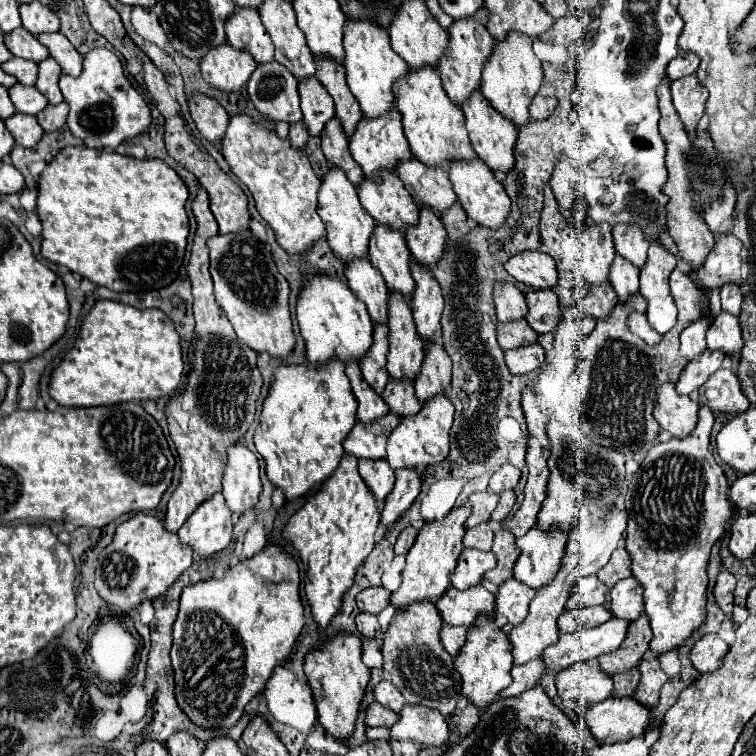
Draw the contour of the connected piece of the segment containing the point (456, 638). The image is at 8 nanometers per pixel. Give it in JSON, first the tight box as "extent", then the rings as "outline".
{"extent":[441,626,469,658],"outline":[[[443,626],[441,644],[443,644],[443,648],[445,648],[453,658],[459,654],[459,650],[463,648],[463,644],[467,642],[467,632],[469,632],[469,628],[463,628],[463,626],[457,626],[457,628],[447,628],[447,626]]]}

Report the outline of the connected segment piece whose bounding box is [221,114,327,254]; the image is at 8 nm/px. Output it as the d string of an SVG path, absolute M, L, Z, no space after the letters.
M231 116L221 154L231 166L231 172L253 194L257 212L275 230L279 246L289 254L307 254L313 244L325 236L325 224L317 214L317 192L321 180L315 176L307 156L289 146L289 140L281 140L275 132L255 124L249 116Z

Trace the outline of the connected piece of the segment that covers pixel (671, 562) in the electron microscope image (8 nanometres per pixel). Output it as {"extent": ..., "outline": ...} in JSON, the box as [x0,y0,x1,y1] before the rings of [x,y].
{"extent":[625,408,735,654],"outline":[[[699,408],[699,422],[695,430],[683,440],[669,440],[655,444],[643,460],[639,472],[635,472],[625,494],[627,508],[627,544],[625,548],[633,556],[633,576],[641,580],[645,588],[645,614],[653,628],[653,640],[649,648],[655,654],[679,650],[691,634],[707,620],[707,566],[713,544],[723,536],[729,520],[735,516],[735,506],[729,500],[729,482],[723,468],[715,462],[709,448],[709,436],[713,428],[713,414],[709,408]]]}

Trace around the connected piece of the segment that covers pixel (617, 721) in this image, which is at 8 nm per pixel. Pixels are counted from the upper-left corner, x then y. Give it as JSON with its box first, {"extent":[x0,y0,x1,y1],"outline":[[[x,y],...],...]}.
{"extent":[583,698,655,744],"outline":[[[635,698],[603,700],[589,706],[583,718],[599,744],[615,744],[639,738],[655,724],[653,710]]]}

